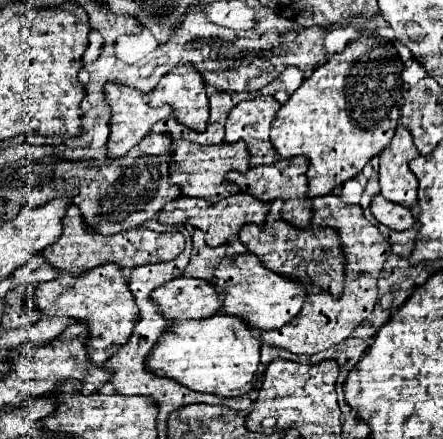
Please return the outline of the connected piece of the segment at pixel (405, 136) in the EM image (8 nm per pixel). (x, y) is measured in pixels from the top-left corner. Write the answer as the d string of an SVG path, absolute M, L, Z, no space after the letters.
M399 126L391 144L379 154L379 184L381 194L405 208L417 202L417 178L409 170L409 162L419 152L413 144L413 136L407 128Z

